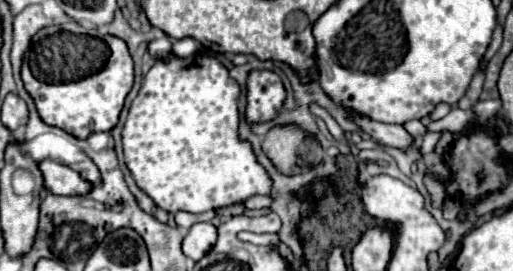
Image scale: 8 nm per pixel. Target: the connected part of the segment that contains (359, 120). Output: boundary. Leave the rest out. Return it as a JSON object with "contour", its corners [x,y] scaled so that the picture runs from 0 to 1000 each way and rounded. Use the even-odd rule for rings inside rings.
{"contour":[[[678,402],[678,417],[690,432],[690,454],[713,483],[725,513],[749,528],[752,542],[780,542],[780,550],[795,550],[795,535],[803,528],[803,506],[788,483],[784,461],[756,461],[756,454],[741,454],[741,446],[729,446],[721,432],[710,432],[710,424],[698,424],[690,410]]]}

